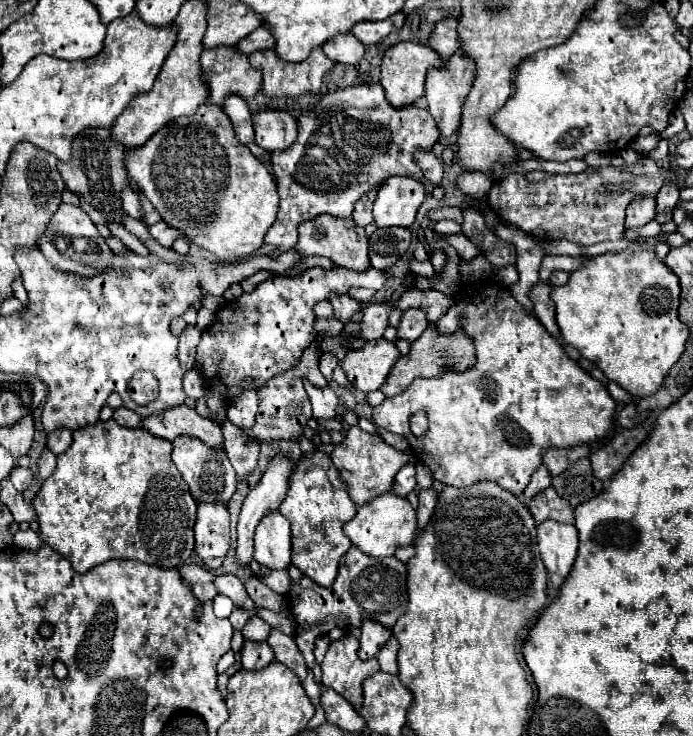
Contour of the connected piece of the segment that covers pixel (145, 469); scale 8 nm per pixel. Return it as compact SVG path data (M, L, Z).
M99 420L97 424L83 426L73 436L73 444L57 456L55 472L33 500L41 540L67 558L79 574L113 558L131 558L161 568L183 566L193 554L197 504L171 462L171 442L151 436L143 428L119 426L115 420Z

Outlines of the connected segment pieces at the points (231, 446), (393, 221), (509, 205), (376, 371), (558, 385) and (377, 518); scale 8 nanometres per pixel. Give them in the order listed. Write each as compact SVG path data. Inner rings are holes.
M229 420L223 422L225 452L237 472L237 482L247 480L259 460L259 440L251 438Z
M389 176L373 204L373 218L379 228L411 226L425 200L425 186L407 176Z
M649 154L641 164L621 168L633 180L619 186L601 186L597 170L581 174L547 176L541 182L527 182L523 174L509 174L495 182L489 192L489 204L501 220L519 226L539 240L571 240L579 246L591 246L605 240L619 240L625 230L625 208L635 196L655 196L663 184L677 184L675 172L661 168Z
M379 338L379 340L365 342L359 350L347 352L341 361L332 353L322 353L319 359L319 369L330 382L334 368L341 366L341 370L345 372L345 376L357 390L371 392L383 386L397 358L399 358L397 346L385 338Z
M477 286L469 298L455 300L435 322L435 328L441 336L449 336L455 328L463 328L465 336L473 340L475 364L465 372L445 370L435 378L417 378L405 392L395 398L385 398L383 404L373 408L373 424L377 422L381 428L405 436L413 454L429 466L435 480L457 488L479 480L493 480L511 494L523 496L533 472L543 462L545 448L569 448L597 442L613 428L615 402L607 388L565 354L561 342L545 330L533 312L525 310L511 296L509 288L495 290L495 286L485 286L483 290L483 286ZM459 312L467 314L463 322L457 318ZM419 410L425 410L429 418L425 436L415 436L409 430L409 418Z
M385 492L385 494L375 496L367 504L359 506L355 518L343 526L343 532L365 554L391 556L391 554L395 554L397 548L413 544L413 538L417 534L417 518L415 518L415 510L407 498L401 498L395 492Z

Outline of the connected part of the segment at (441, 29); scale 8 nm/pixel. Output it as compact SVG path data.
M445 18L435 24L429 36L429 48L433 48L441 58L449 58L459 48L457 18Z

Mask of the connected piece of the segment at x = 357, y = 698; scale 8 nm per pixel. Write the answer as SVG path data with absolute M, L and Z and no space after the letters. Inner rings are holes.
M345 634L343 638L329 644L329 650L321 664L323 686L333 688L347 702L351 702L355 710L361 708L363 680L379 670L377 660L375 658L361 660L357 656L357 648L359 648L359 640L351 634Z

